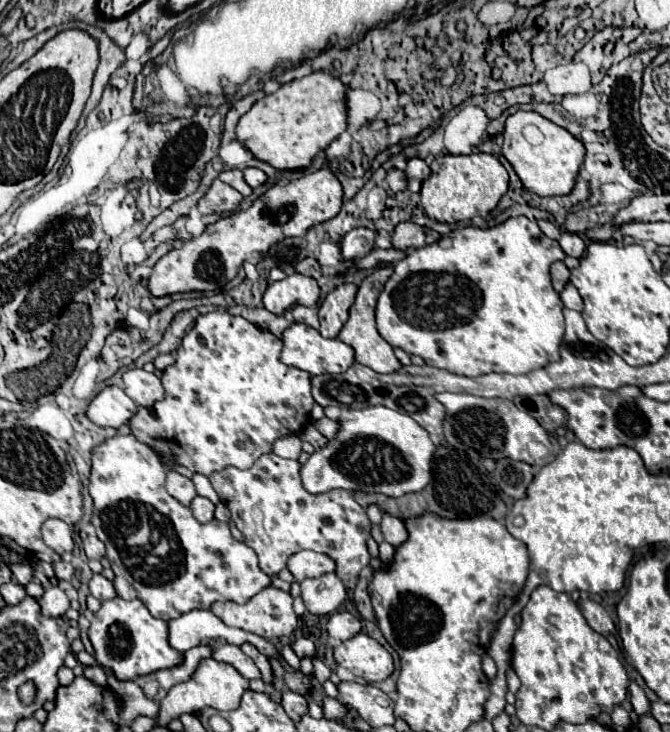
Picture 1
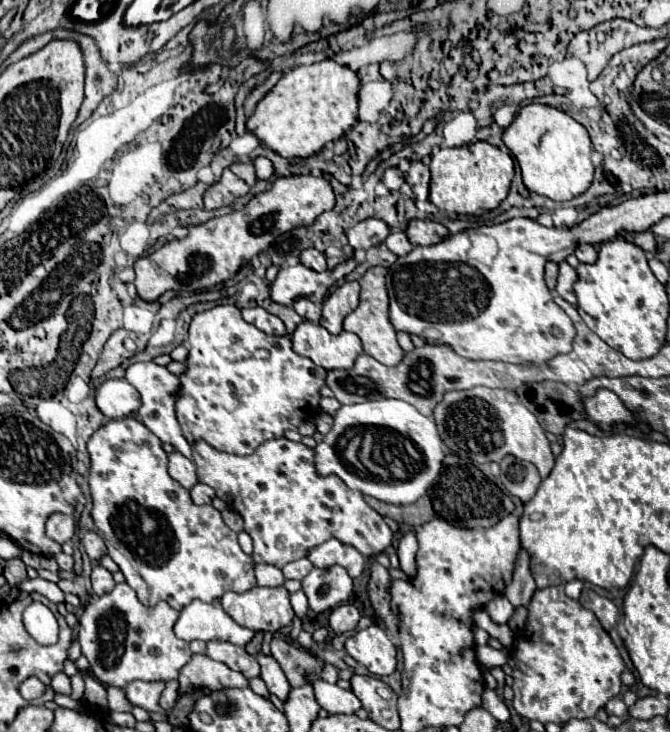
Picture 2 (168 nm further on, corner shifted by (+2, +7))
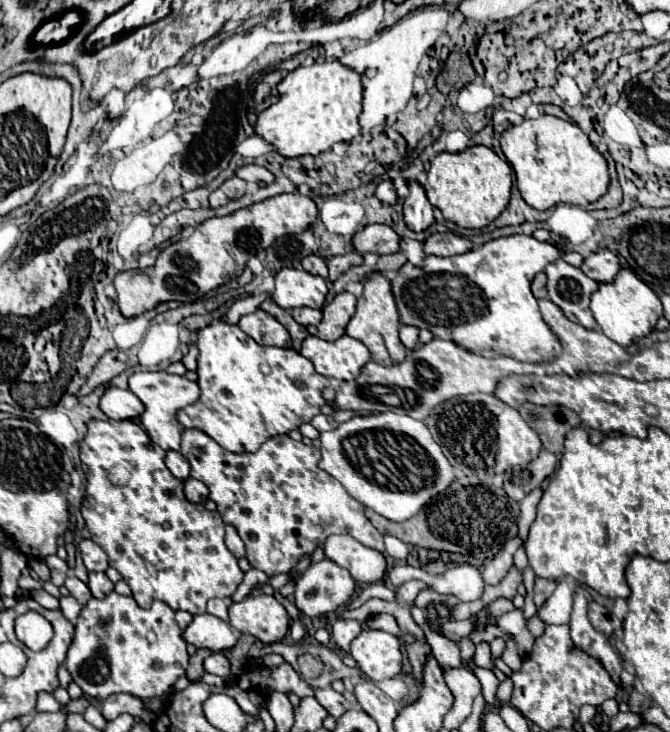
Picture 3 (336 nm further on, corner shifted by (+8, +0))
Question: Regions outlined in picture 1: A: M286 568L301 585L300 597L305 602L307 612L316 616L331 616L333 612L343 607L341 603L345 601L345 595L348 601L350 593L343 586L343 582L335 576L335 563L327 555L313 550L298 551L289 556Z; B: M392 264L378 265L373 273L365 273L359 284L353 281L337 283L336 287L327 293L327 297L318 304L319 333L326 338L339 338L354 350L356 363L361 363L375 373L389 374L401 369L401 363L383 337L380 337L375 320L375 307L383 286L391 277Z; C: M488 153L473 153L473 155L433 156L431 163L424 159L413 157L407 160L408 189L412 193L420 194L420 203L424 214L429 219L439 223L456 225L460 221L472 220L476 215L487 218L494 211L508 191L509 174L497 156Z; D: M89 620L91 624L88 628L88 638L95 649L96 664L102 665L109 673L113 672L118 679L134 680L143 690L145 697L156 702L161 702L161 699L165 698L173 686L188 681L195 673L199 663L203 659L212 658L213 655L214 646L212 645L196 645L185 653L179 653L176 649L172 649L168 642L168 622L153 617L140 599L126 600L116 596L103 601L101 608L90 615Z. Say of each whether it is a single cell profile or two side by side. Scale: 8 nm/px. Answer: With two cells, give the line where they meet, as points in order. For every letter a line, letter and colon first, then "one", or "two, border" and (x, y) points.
A: two, border (333, 572), (324, 572), (319, 576), (308, 576), (299, 583)
B: two, border (358, 284), (354, 301), (348, 308), (348, 316), (336, 334), (337, 337)
C: two, border (428, 164), (431, 172), (421, 184), (420, 193)
D: two, border (182, 653), (181, 660), (173, 666), (148, 672), (133, 679)

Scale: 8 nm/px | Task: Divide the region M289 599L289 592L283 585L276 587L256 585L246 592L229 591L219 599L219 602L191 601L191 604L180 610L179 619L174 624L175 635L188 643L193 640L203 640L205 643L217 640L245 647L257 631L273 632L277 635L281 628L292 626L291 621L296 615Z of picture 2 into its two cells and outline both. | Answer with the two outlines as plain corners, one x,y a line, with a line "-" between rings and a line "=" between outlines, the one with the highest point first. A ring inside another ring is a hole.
283,585
276,587
255,587
246,590
246,592
229,591
219,599
219,603
223,610
237,622
240,626
245,626
249,630
273,632
277,635
277,631
285,626
292,626
291,621
296,616
291,603
289,602
289,592
=
191,601
180,610
174,631
177,638
188,643
193,640
203,640
205,643
217,640
239,647
245,647
255,635
255,631
237,624
219,602
201,601

